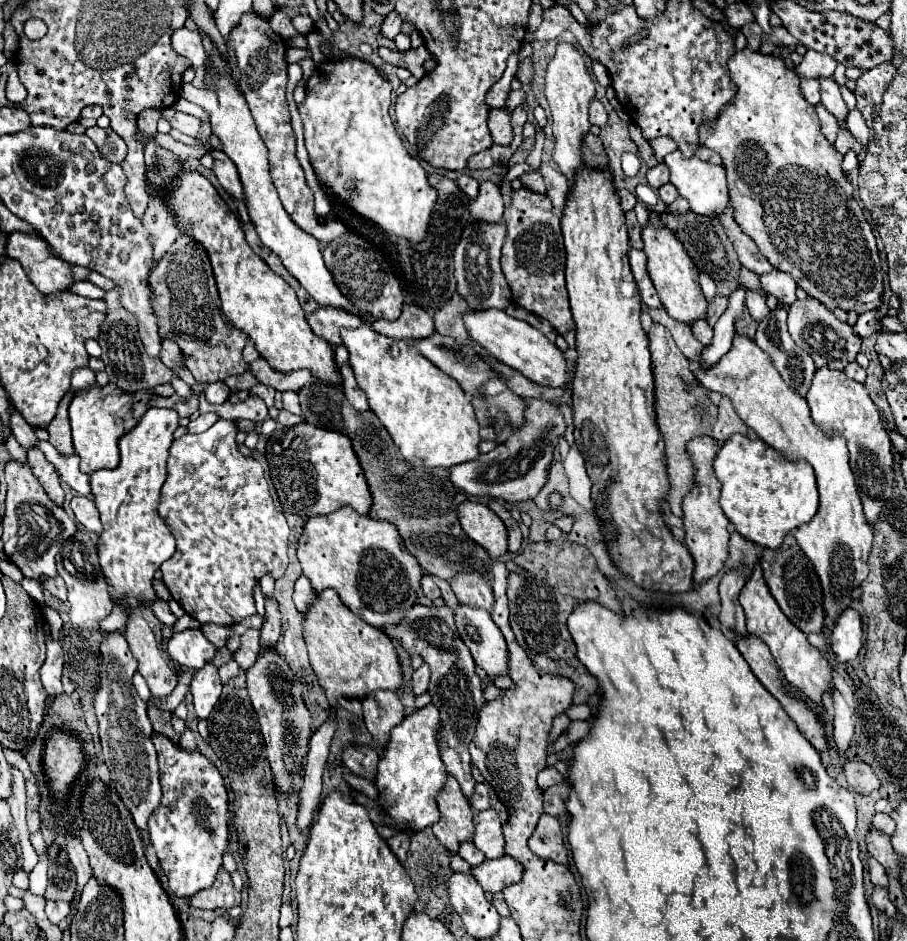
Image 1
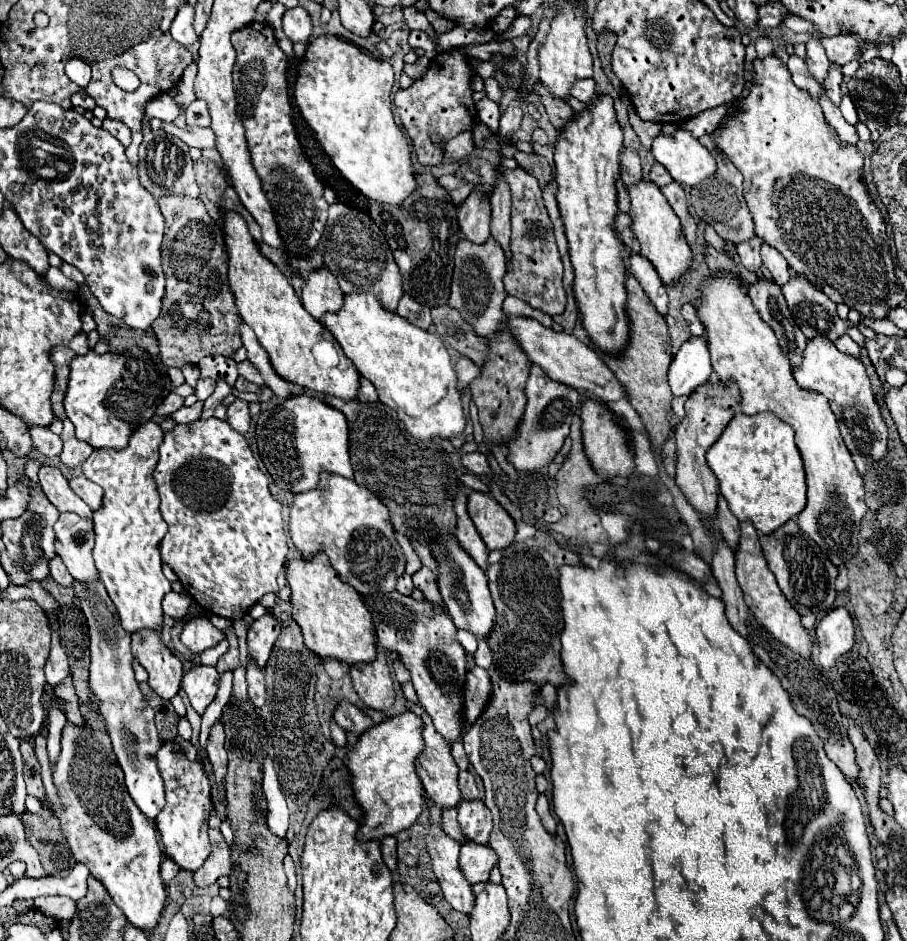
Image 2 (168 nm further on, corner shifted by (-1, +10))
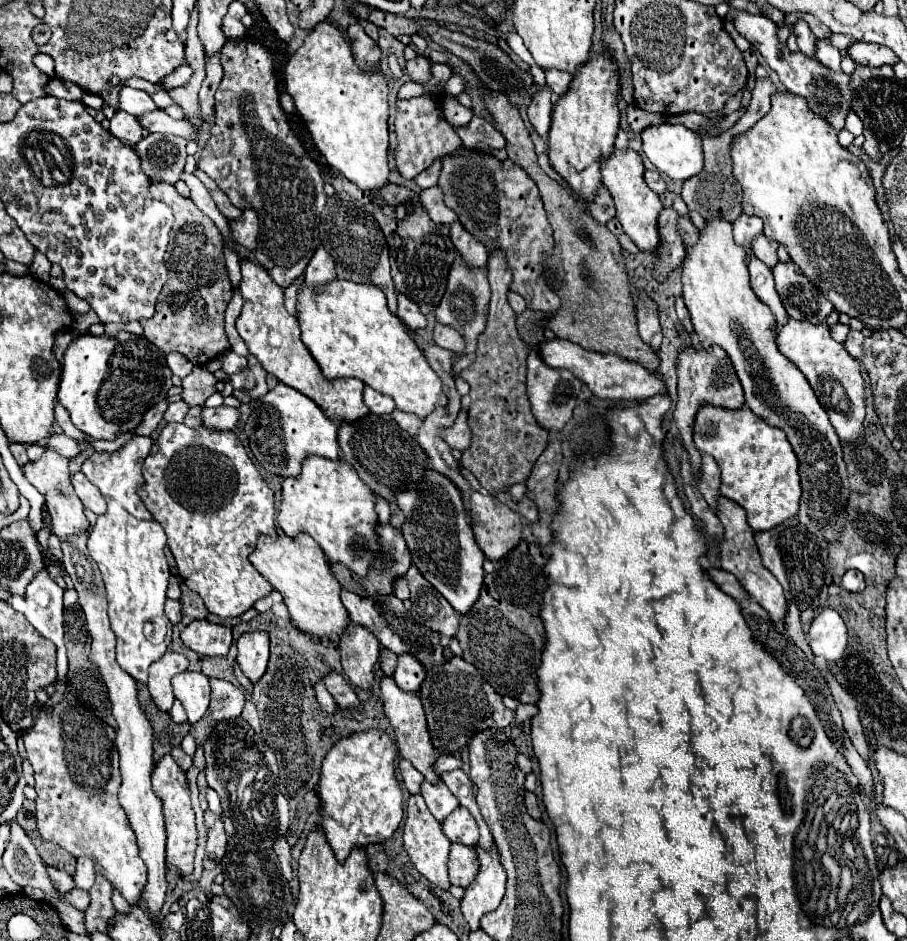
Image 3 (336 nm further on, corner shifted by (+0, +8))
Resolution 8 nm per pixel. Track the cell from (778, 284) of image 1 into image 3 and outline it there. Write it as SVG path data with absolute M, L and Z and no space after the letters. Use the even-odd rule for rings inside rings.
M758 234L754 240L752 240L752 254L756 258L760 258L764 264L768 264L772 268L772 264L776 264L778 256L776 256L776 248L778 244L770 238L766 238L764 234Z

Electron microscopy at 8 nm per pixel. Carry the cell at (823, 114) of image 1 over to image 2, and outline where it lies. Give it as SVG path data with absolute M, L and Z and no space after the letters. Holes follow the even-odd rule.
M831 66L829 78L823 82L825 94L829 96L829 100L831 100L835 106L839 106L839 102L841 102L841 98L843 98L843 96L841 96L841 90L839 90L841 78L843 78L843 74L841 74L841 68L839 68L839 66Z

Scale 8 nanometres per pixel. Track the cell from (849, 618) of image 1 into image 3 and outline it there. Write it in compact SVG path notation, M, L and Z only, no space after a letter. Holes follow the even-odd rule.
M830 608L822 610L814 618L806 638L808 638L808 644L814 652L814 656L822 656L828 662L842 658L846 644L848 644L844 620L840 618L840 614L836 610L830 610Z

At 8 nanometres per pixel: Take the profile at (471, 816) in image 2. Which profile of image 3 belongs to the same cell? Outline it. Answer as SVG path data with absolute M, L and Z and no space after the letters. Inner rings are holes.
M458 806L444 822L442 822L442 832L450 838L450 842L474 846L478 840L478 826L468 812L468 808Z

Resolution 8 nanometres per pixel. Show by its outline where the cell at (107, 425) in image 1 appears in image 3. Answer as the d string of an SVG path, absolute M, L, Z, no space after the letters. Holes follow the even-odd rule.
M82 334L64 352L58 400L68 408L72 422L94 440L116 440L140 424L144 412L166 398L172 380L166 354L144 336Z

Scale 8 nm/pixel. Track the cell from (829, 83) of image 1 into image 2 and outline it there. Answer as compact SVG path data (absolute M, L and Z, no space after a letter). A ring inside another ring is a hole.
M811 38L807 42L807 68L809 72L815 76L817 82L825 82L827 74L829 74L829 68L831 68L831 62L829 58L825 58L825 50L821 46L821 42L817 38Z

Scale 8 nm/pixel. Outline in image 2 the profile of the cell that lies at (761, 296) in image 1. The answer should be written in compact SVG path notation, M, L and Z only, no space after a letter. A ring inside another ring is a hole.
M753 238L749 242L741 242L737 244L737 254L741 258L741 264L745 266L745 270L749 272L755 272L755 274L761 274L761 256L759 256L759 250L761 250L761 238Z

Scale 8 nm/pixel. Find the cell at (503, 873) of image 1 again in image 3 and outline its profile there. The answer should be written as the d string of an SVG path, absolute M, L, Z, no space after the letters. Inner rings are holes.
M452 844L448 856L448 876L454 886L466 888L472 882L472 876L476 876L476 854L472 852L472 846Z

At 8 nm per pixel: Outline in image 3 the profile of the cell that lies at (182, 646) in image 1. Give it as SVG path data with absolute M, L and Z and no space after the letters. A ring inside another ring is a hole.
M194 620L184 626L182 642L202 656L226 656L232 644L232 628L208 620Z

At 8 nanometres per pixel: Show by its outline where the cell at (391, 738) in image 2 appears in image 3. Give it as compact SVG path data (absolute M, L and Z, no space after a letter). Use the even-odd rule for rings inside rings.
M380 730L356 732L346 738L340 738L324 756L322 768L320 768L320 780L316 786L316 794L320 798L320 814L322 814L320 828L324 830L324 836L340 864L346 860L346 856L350 854L352 848L366 848L368 844L380 844L396 832L396 828L404 816L402 790L394 776L394 758L396 756L398 756L398 752L396 752L392 738Z

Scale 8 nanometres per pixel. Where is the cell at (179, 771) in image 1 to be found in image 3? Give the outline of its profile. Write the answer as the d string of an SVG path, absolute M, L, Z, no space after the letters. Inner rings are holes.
M164 756L152 770L152 790L164 804L164 820L166 820L166 864L176 868L182 876L192 874L194 870L194 852L196 852L196 826L194 826L194 810L190 804L190 792L184 772L172 760L172 756Z

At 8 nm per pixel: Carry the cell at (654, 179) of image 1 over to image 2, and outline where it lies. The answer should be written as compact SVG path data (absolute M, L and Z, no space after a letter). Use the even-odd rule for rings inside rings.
M659 162L653 164L653 168L651 168L651 172L649 172L649 178L651 178L657 186L665 186L665 184L669 184L669 182L673 180L671 174L665 170L665 166L661 166Z

